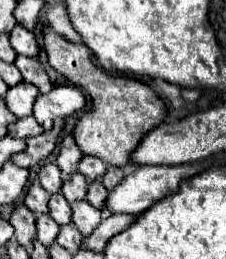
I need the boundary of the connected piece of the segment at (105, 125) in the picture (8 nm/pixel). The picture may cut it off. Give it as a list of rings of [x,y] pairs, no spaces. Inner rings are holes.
[[[50,26],[44,28],[44,50],[48,54],[50,66],[90,96],[92,106],[78,120],[76,130],[74,130],[74,140],[76,140],[78,148],[82,150],[82,154],[96,156],[114,168],[130,166],[132,152],[136,150],[140,140],[152,128],[156,128],[160,122],[164,122],[164,118],[168,116],[164,102],[146,84],[132,80],[132,78],[124,78],[120,74],[104,72],[100,66],[96,66],[90,60],[88,48],[84,44],[68,42],[60,34],[56,34]]]

